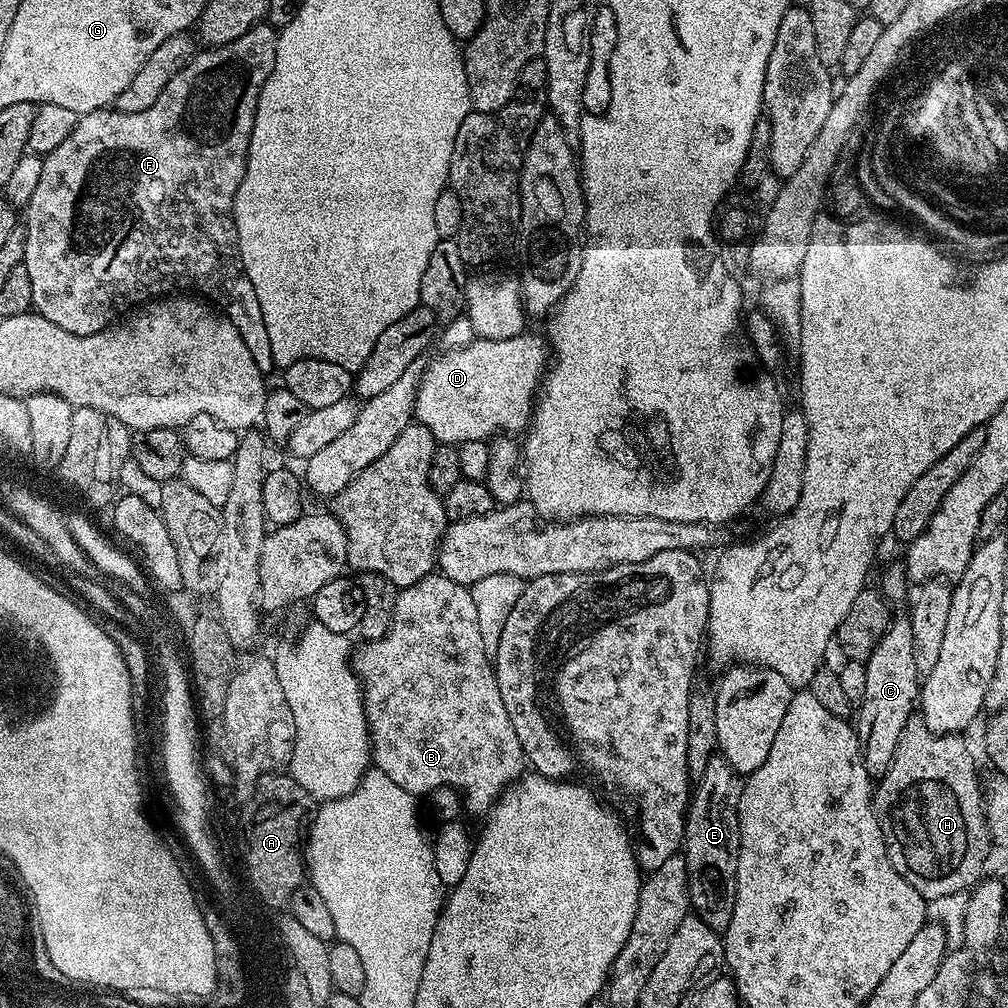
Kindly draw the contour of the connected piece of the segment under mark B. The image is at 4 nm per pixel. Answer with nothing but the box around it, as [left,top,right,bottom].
[352,574,526,817]

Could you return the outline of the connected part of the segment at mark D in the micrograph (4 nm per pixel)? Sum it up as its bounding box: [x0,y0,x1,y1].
[414,334,550,445]

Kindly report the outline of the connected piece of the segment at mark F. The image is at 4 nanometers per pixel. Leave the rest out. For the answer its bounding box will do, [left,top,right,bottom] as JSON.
[22,22,277,374]

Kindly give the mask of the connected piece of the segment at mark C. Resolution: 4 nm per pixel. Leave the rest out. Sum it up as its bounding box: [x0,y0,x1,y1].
[854,614,922,778]

